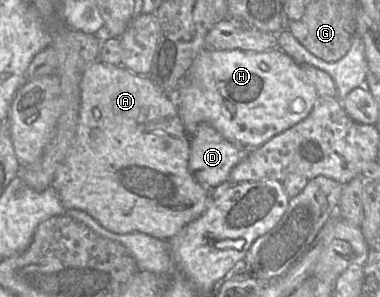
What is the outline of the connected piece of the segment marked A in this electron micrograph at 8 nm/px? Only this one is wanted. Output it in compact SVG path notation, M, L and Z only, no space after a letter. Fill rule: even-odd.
M100 60L90 64L83 72L81 83L81 108L77 124L76 135L72 146L58 170L50 186L57 192L63 206L67 209L79 209L87 212L106 229L119 233L144 233L160 240L170 240L185 225L202 215L211 202L210 191L201 185L193 176L189 168L190 136L187 134L175 105L148 76L132 73L127 68L106 65Z

